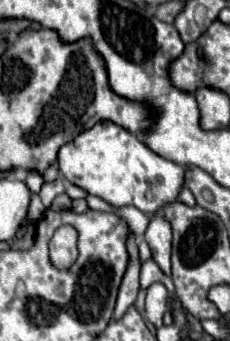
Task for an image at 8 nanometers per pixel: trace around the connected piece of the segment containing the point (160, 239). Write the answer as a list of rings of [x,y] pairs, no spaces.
[[[160,212],[150,220],[144,238],[146,238],[146,242],[148,242],[150,250],[152,250],[154,262],[156,262],[166,274],[170,274],[172,226],[168,224],[168,220],[164,220],[164,216],[160,216]]]

